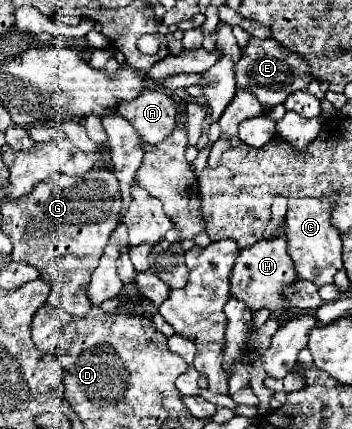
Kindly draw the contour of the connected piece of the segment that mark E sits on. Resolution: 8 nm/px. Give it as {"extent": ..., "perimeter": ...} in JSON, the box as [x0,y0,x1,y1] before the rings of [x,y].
{"extent":[234,36,312,110],"perimeter":[[[250,36],[248,44],[240,50],[242,50],[242,54],[234,64],[236,86],[238,86],[238,90],[250,90],[252,94],[256,94],[256,98],[260,100],[260,104],[264,108],[272,110],[274,106],[284,104],[284,100],[292,92],[304,90],[308,86],[308,82],[312,80],[310,66],[304,62],[304,58],[300,54],[286,50],[280,42],[276,42],[272,38],[260,40],[260,38]]]}

